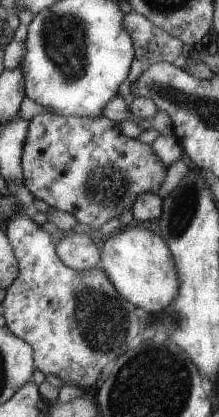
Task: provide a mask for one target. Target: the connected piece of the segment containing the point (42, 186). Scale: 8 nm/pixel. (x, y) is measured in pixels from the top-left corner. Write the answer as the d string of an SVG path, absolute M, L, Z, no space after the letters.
M50 110L29 122L22 165L25 187L35 198L99 229L126 210L131 211L144 193L157 193L168 172L152 146L122 134L118 123L108 117L64 116Z

